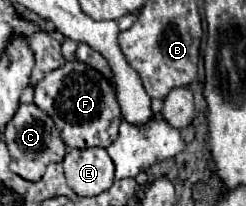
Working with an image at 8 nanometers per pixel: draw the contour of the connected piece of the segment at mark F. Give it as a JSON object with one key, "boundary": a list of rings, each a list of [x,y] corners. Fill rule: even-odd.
{"boundary":[[[67,61],[63,67],[47,73],[47,77],[35,85],[35,105],[55,121],[65,145],[71,149],[107,149],[107,145],[115,141],[123,121],[113,85],[103,73],[81,61]]]}

